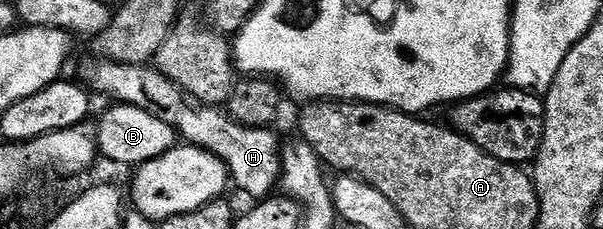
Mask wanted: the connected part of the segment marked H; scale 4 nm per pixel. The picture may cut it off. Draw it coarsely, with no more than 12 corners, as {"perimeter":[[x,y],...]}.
{"perimeter":[[91,60],[93,93],[140,107],[228,166],[252,200],[283,174],[273,129],[189,102],[155,67]]}

